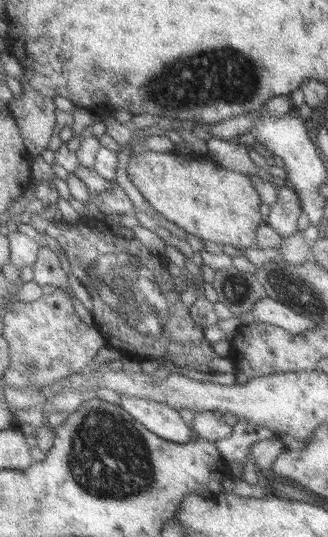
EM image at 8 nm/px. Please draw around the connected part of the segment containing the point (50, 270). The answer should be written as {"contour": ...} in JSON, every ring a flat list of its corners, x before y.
{"contour":[[47,246,38,247,37,256,32,264,32,280,41,286,53,286,67,289,67,277,65,272,59,267,57,255]]}

